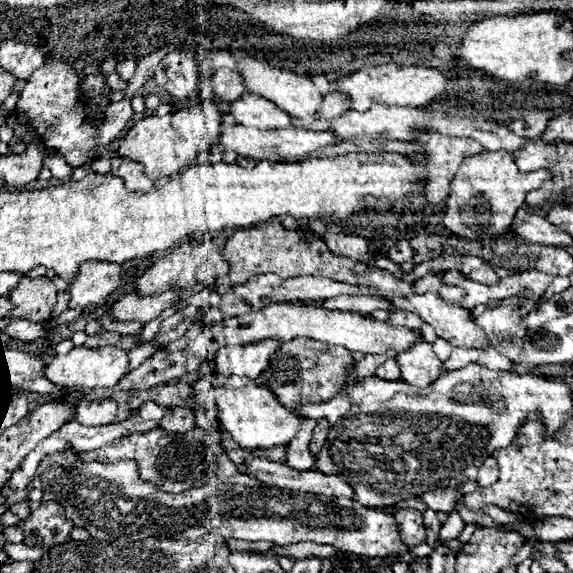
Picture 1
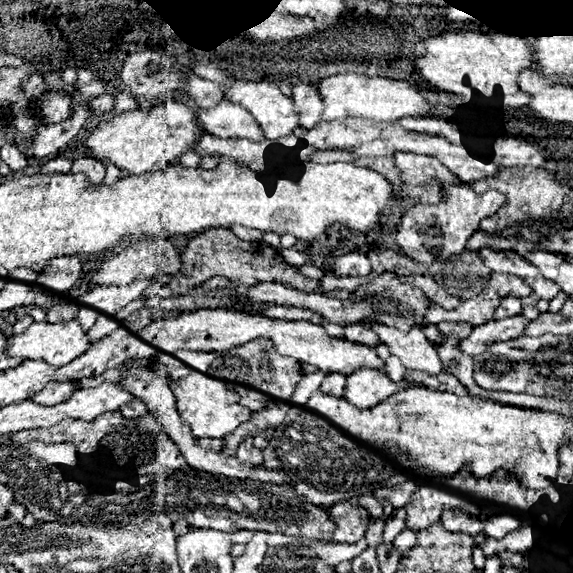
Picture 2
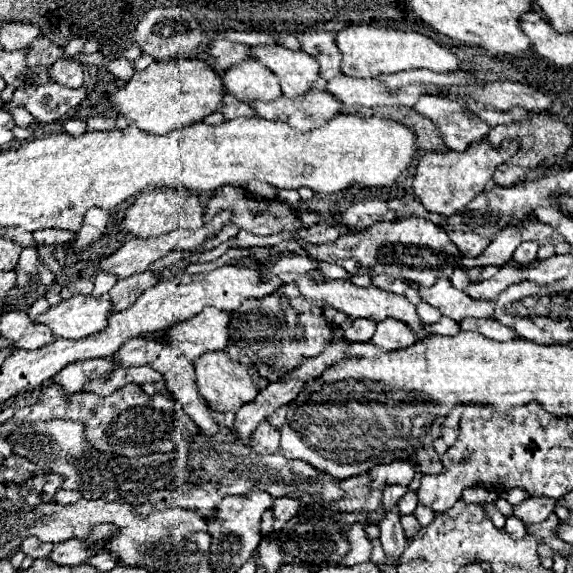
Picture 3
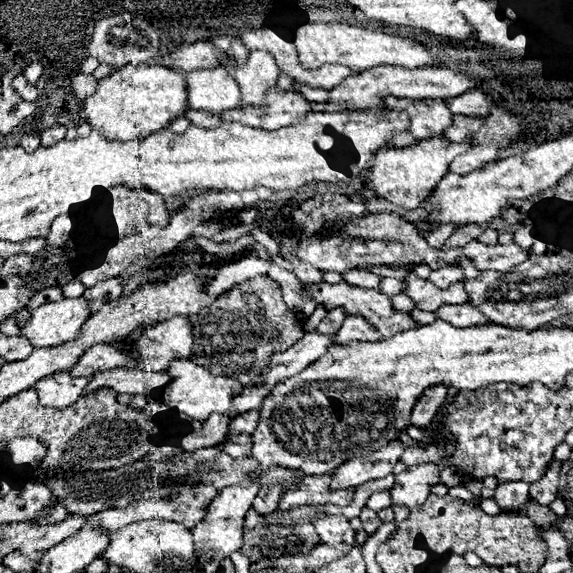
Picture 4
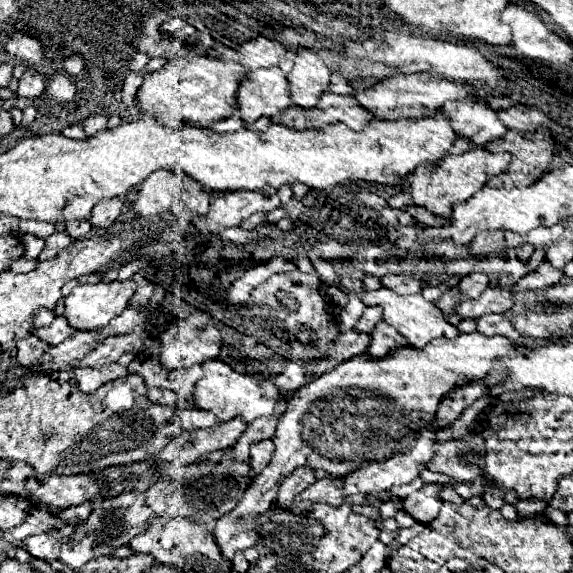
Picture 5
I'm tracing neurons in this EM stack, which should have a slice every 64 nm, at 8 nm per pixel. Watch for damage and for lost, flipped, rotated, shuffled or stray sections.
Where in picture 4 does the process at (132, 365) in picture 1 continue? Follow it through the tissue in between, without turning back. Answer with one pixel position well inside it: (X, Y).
(109, 290)

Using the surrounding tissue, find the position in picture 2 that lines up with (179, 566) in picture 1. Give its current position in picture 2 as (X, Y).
(121, 553)

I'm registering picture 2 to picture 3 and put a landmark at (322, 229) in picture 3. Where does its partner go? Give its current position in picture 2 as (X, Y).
(302, 276)

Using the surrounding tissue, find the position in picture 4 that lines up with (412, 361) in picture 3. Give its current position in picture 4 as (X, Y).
(382, 354)

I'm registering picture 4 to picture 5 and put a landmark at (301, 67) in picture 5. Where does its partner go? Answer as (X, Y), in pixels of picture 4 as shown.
(254, 67)

